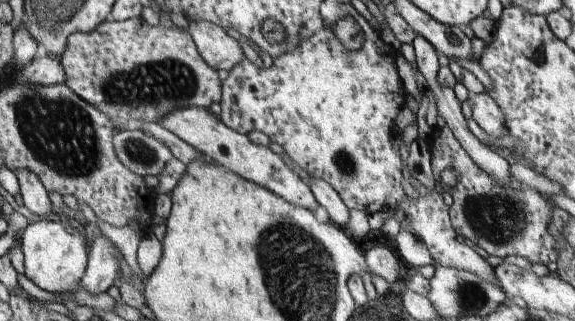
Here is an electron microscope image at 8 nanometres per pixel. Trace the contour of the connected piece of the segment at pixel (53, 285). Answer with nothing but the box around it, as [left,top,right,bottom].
[18,220,89,294]

